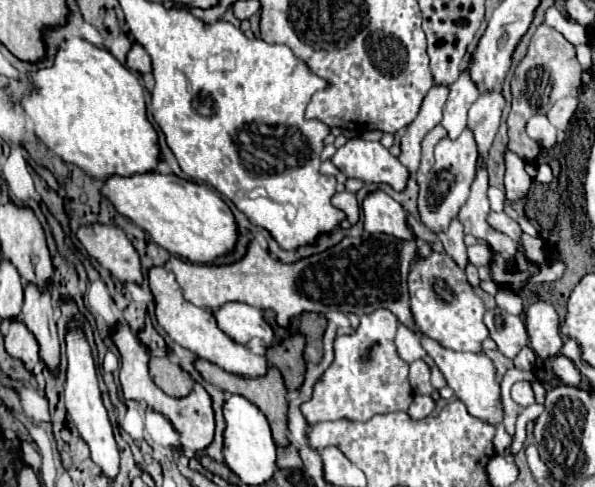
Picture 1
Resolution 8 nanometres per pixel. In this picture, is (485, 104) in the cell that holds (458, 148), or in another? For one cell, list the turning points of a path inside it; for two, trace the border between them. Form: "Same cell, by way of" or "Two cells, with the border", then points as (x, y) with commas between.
Two cells, with the border (467, 126), (469, 128), (472, 128), (472, 131), (474, 131), (475, 140), (478, 144), (481, 160), (483, 162)

